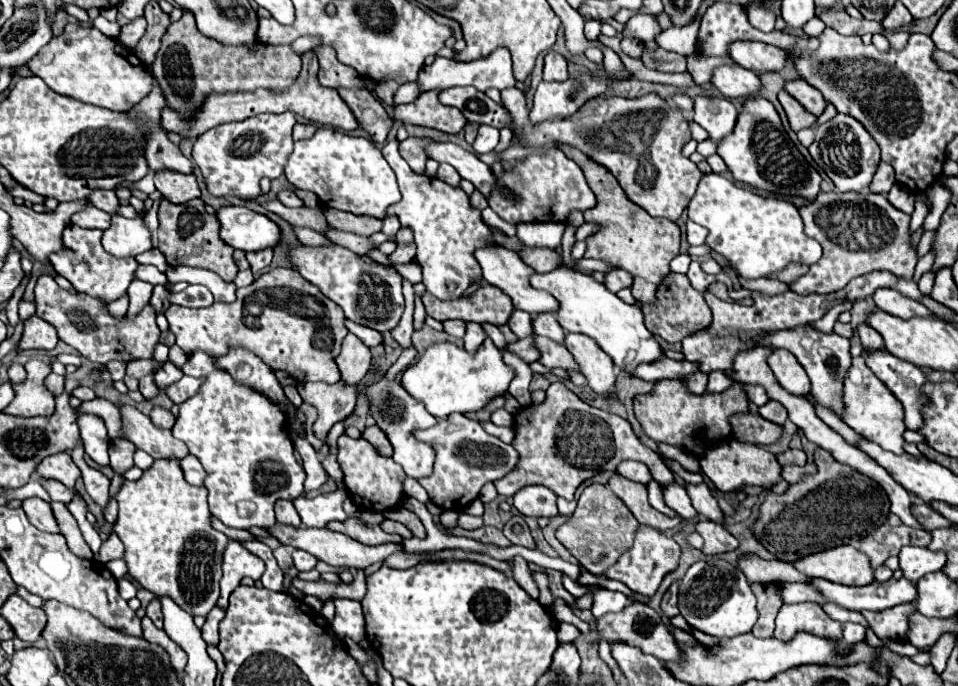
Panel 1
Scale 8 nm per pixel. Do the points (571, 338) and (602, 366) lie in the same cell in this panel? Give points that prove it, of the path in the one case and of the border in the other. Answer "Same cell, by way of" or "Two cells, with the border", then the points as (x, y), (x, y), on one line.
Same cell, by way of (585, 353)

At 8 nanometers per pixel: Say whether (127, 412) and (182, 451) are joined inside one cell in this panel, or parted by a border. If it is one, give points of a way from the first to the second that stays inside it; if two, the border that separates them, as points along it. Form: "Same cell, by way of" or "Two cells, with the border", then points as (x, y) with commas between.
Same cell, by way of (152, 436)

